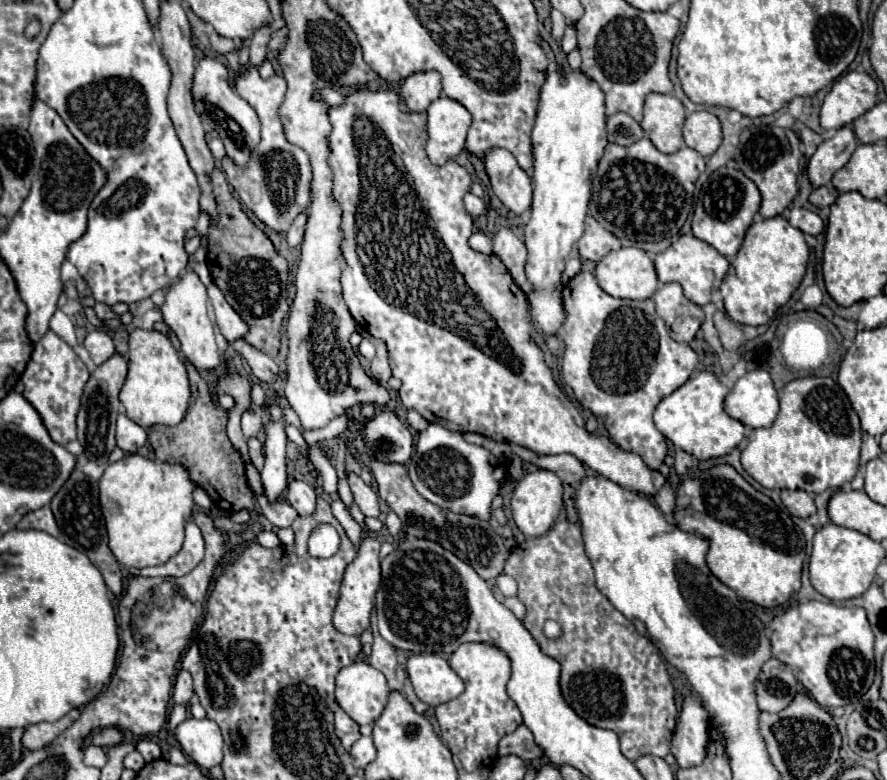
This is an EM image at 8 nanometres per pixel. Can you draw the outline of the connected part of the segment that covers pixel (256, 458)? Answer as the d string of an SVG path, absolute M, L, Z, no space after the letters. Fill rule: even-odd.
M252 436L252 438L248 438L248 448L250 448L250 460L256 466L256 470L260 472L264 468L264 444L256 436Z

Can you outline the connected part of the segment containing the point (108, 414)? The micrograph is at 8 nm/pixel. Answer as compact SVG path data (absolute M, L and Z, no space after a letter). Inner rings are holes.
M114 354L110 360L106 360L102 366L94 370L94 374L90 376L84 388L82 408L78 412L78 440L82 442L86 458L96 464L104 464L104 466L110 464L108 456L116 446L114 428L116 428L118 410L120 410L118 394L122 390L124 380L126 380L126 358L122 358L120 354Z

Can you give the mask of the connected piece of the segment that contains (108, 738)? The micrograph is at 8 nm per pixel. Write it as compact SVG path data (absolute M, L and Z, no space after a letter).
M104 728L92 736L92 744L100 748L112 748L124 742L124 732L118 728Z

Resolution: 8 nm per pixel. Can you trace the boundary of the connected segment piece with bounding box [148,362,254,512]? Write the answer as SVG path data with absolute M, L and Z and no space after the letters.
M186 362L186 370L190 376L190 406L184 416L184 420L176 426L152 426L150 428L150 444L154 448L154 454L162 462L180 462L190 470L190 478L196 486L200 486L212 502L226 510L226 512L238 512L238 510L254 510L254 492L248 486L246 480L246 464L240 456L240 452L232 446L226 424L228 424L228 410L218 410L210 398L208 384L202 378L202 374L196 370L192 362Z

